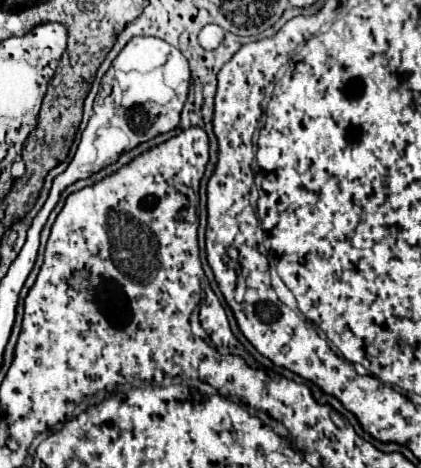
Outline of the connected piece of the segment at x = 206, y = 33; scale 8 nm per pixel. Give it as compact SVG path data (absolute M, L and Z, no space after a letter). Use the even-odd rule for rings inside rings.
M206 25L199 36L201 36L200 43L204 49L215 50L224 39L224 29L220 29L218 25Z

